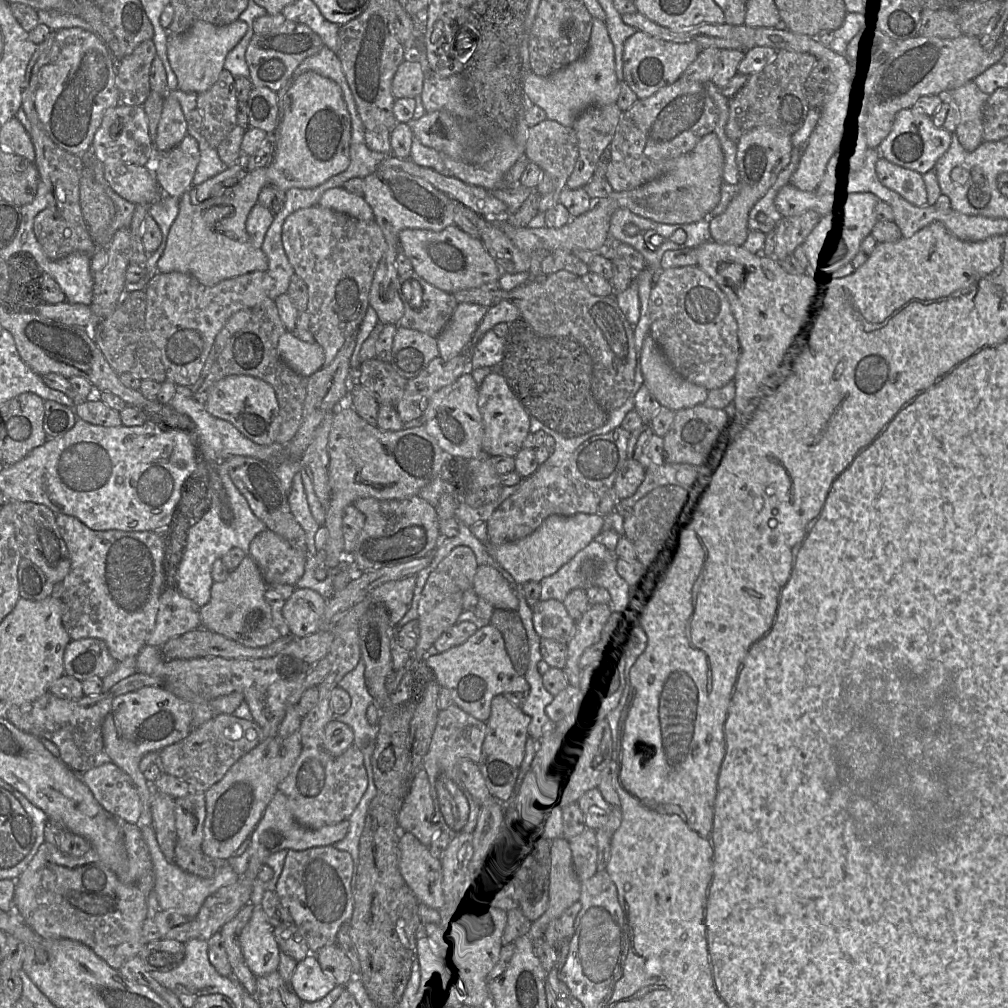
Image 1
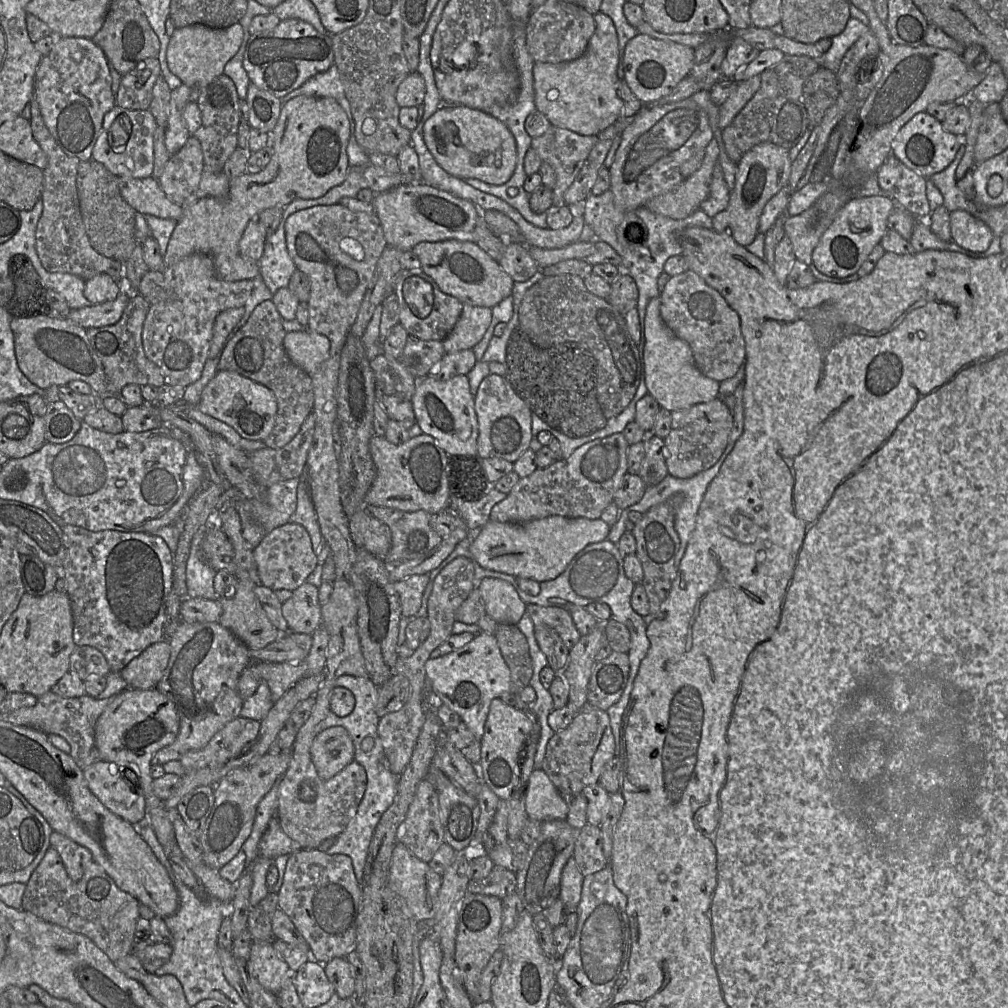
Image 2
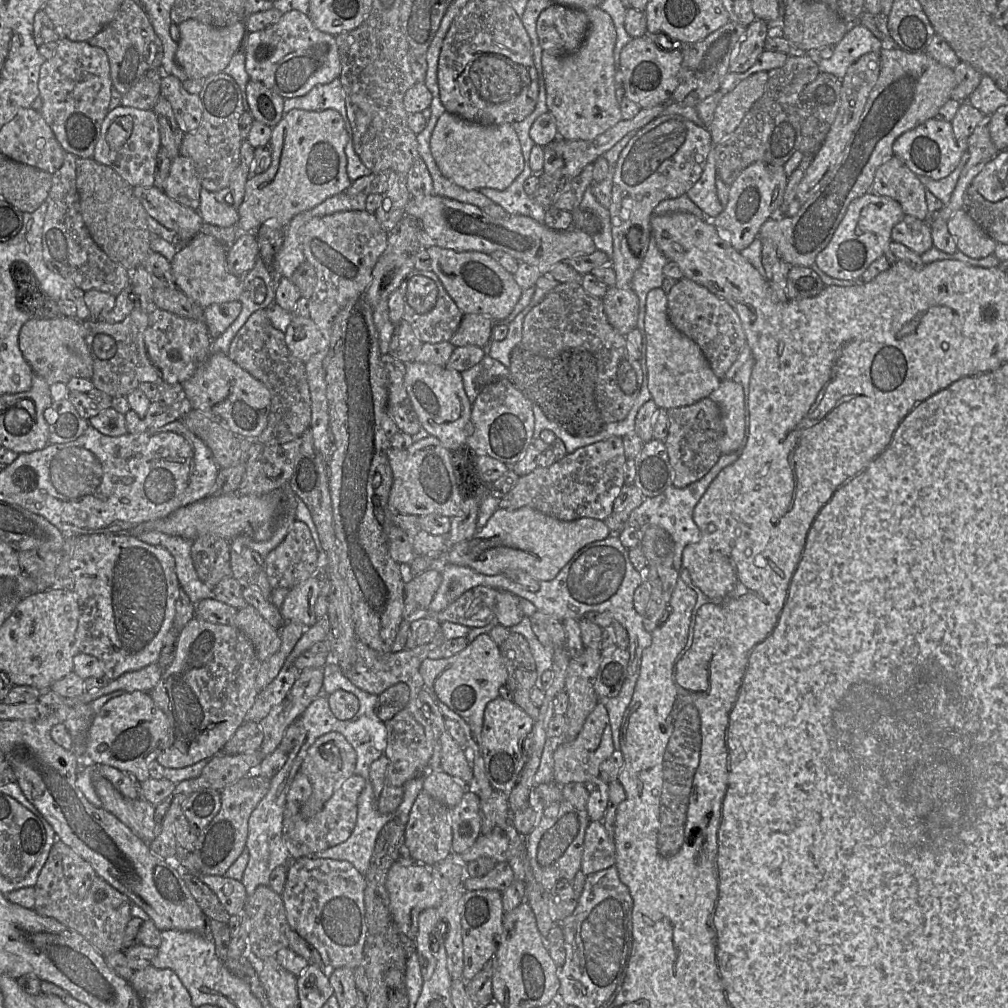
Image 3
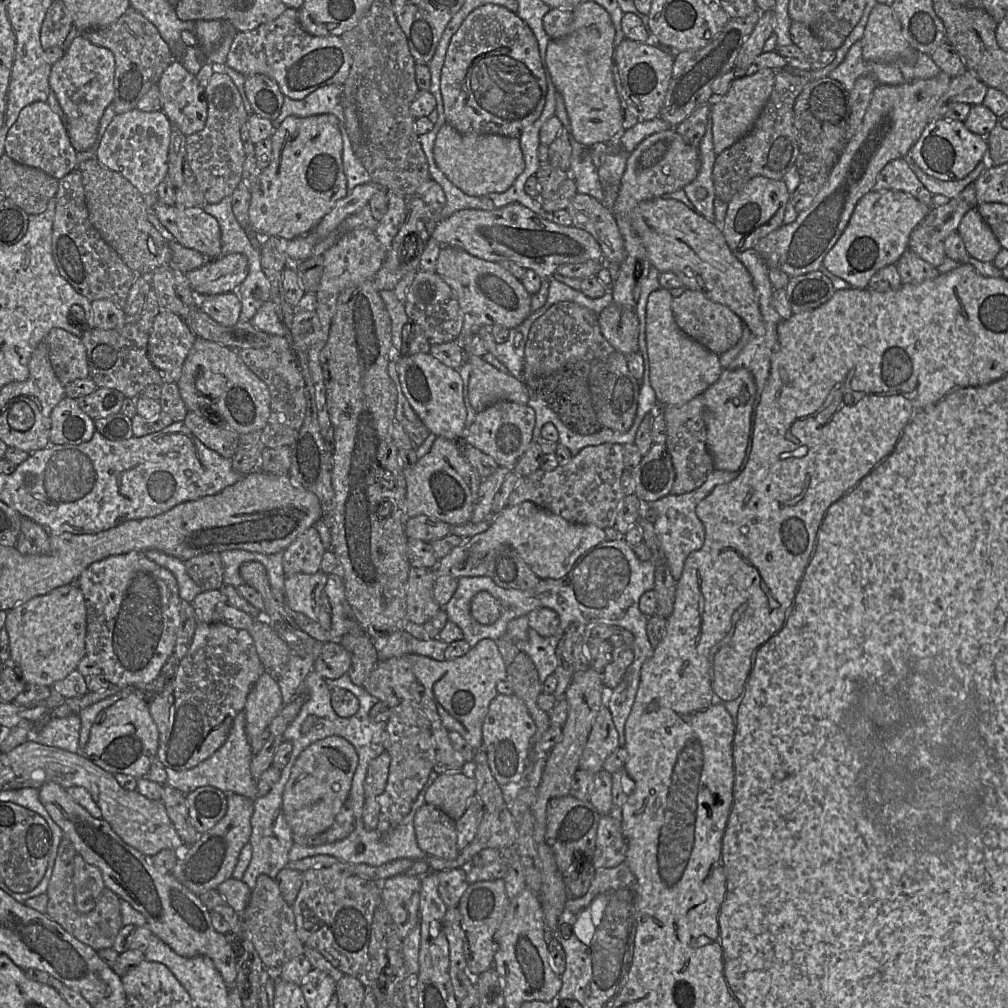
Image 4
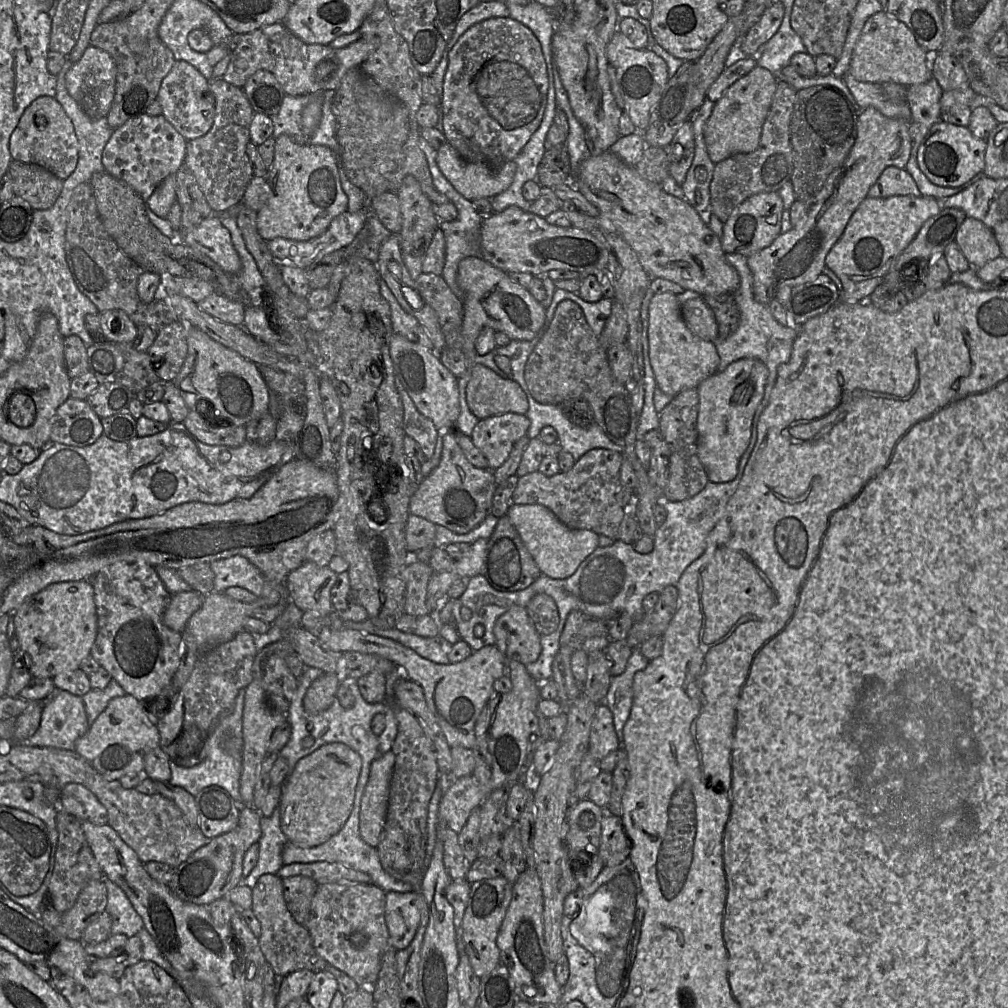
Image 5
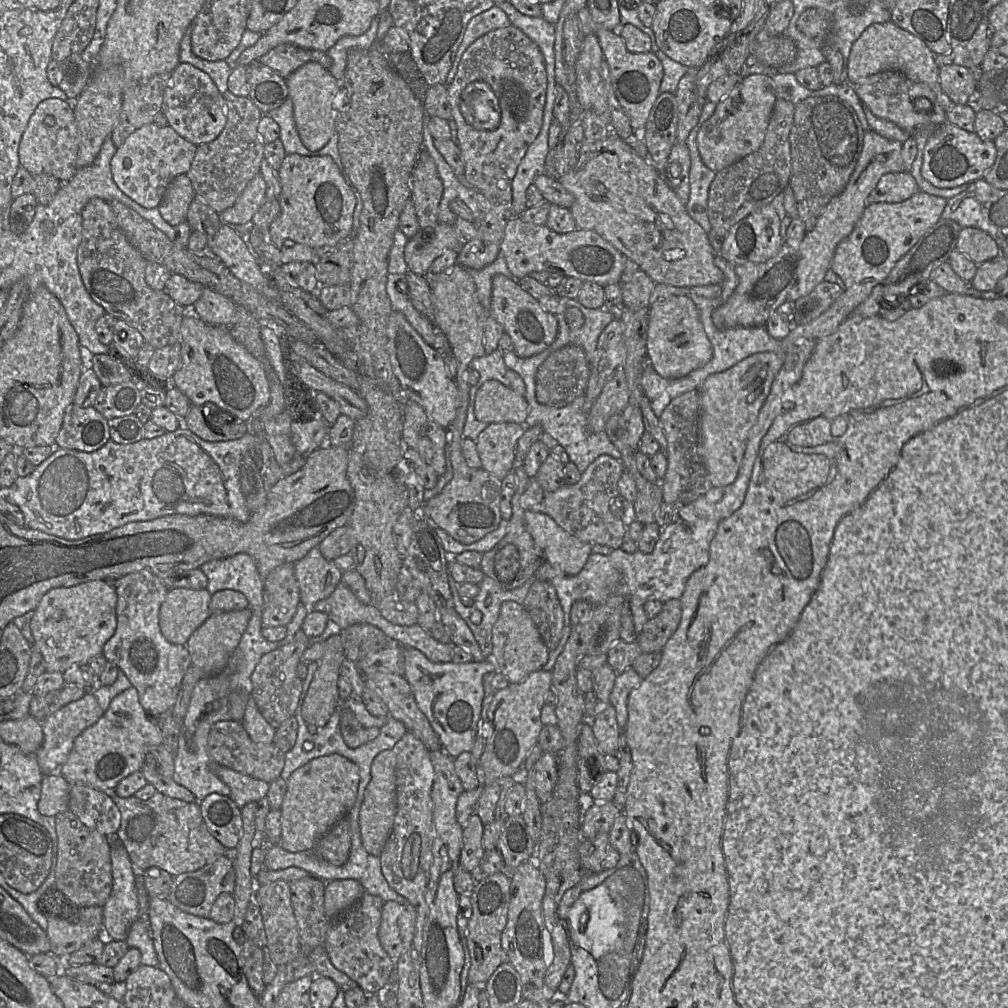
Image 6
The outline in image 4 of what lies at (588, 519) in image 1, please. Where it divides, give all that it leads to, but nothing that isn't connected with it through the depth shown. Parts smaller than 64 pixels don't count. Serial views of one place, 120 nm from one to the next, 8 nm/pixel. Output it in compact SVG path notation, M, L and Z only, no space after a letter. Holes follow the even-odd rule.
M524 501L515 506L505 507L494 515L494 522L488 530L465 540L462 545L455 547L449 554L439 559L437 566L434 568L435 579L442 576L454 578L487 576L489 563L495 557L500 546L512 546L540 579L560 579L572 569L574 563L582 554L605 540L604 529L593 524L570 523L561 516L540 508L533 502Z

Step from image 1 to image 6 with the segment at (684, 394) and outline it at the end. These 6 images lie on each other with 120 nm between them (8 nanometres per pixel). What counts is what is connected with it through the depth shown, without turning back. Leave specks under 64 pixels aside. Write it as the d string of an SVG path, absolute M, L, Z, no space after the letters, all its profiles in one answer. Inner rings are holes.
M671 296L650 306L647 329L647 361L661 377L678 379L703 367L712 358L713 349L700 319L696 304L688 296Z

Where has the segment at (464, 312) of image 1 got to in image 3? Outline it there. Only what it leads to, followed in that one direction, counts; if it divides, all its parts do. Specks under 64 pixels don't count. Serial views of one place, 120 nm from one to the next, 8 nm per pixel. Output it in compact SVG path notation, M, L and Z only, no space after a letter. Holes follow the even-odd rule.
M464 314L459 328L449 340L455 347L475 345L483 348L492 338L494 320L483 314Z

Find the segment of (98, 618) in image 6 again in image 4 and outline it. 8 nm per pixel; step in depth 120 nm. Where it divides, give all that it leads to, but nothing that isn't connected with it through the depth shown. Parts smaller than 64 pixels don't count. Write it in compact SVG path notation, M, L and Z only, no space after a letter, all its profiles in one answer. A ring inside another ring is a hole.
M77 581L57 587L48 594L34 597L7 611L4 628L9 636L10 659L20 667L26 684L51 687L56 681L63 680L77 669L80 660L86 656L86 606Z

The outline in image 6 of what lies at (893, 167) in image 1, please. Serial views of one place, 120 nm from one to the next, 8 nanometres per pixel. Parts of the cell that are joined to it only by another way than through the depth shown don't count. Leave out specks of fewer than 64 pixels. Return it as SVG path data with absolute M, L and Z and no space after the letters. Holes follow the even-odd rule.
M889 172L880 178L867 197L867 205L902 202L918 191L919 186L910 172Z

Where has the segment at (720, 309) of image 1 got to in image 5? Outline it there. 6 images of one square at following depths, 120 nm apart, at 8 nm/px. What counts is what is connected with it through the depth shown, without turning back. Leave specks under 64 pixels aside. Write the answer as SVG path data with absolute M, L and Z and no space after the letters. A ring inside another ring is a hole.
M703 296L688 299L680 308L686 326L694 335L710 342L718 338L718 323Z

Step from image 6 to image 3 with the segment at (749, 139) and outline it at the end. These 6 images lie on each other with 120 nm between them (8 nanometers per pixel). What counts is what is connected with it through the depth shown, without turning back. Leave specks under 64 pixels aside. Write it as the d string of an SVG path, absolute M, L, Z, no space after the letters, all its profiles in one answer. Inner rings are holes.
M755 72L724 93L708 125L714 145L738 127L752 105L763 95L767 80L768 72Z

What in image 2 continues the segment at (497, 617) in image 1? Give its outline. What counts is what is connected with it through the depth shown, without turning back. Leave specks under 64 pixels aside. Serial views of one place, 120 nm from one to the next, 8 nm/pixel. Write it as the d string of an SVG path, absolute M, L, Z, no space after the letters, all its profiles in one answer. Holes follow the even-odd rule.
M498 624L494 635L501 654L510 670L511 689L507 692L513 692L516 696L516 705L514 707L531 715L530 703L523 700L520 695L521 691L530 685L533 676L533 663L527 638L515 624Z

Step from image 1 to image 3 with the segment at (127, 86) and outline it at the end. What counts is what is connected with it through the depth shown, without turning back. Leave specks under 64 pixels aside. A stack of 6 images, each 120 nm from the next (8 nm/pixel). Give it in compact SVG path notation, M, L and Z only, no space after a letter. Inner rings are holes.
M161 69L148 70L142 79L122 95L121 105L141 110L153 110L161 96Z

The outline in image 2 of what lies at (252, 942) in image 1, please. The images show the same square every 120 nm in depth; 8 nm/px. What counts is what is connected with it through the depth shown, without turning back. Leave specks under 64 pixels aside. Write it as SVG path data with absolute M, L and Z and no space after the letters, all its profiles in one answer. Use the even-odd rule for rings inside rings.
M253 942L248 972L268 991L278 994L291 974L288 964L277 954L272 942Z

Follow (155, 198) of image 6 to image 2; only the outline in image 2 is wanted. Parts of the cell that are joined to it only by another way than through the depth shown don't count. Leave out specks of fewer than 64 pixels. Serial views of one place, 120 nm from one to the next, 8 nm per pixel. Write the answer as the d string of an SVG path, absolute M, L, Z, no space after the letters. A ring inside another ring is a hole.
M115 105L104 115L102 130L92 150L92 159L103 164L117 177L147 178L152 176L154 168L154 132L157 126L156 120L149 109L130 110ZM121 114L130 119L132 129L126 144L113 150L108 144L107 134L114 119Z

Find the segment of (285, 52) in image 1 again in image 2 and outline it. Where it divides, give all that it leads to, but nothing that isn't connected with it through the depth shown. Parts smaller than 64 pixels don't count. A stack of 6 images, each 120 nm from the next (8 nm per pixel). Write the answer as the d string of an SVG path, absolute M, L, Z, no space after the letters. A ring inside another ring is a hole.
M297 18L280 20L274 28L250 35L243 56L243 67L250 82L278 98L333 64L331 35L320 33L311 24Z

